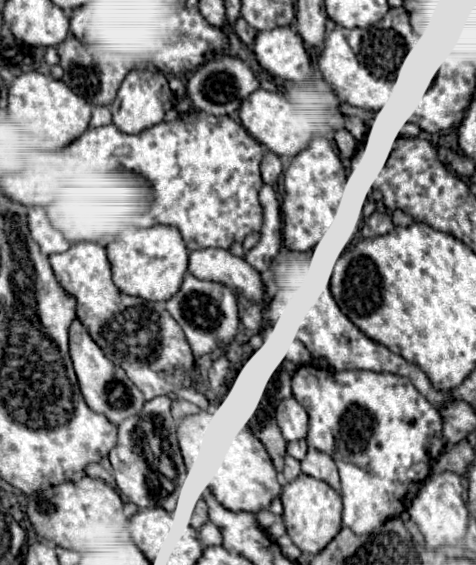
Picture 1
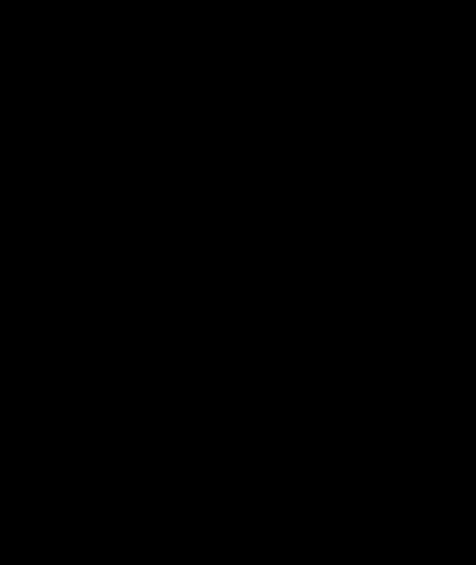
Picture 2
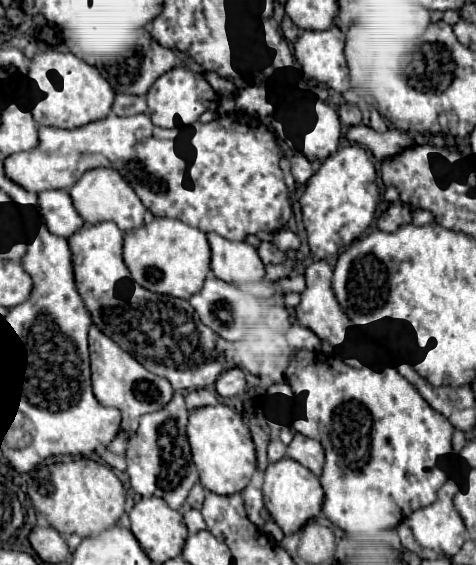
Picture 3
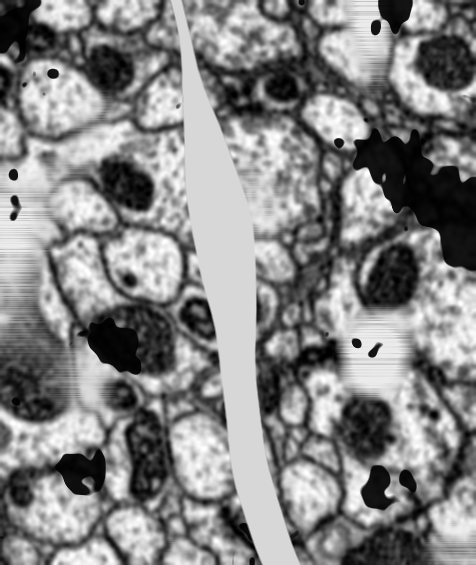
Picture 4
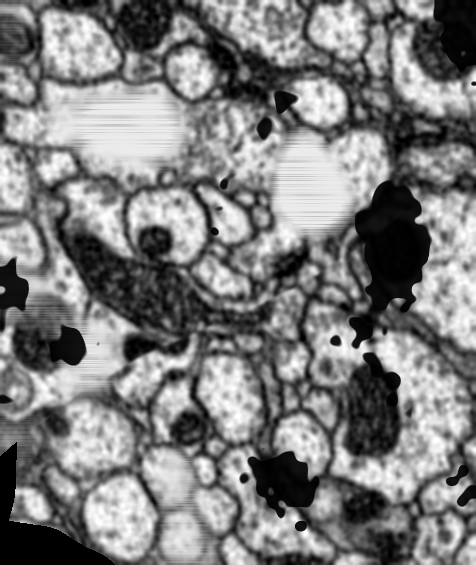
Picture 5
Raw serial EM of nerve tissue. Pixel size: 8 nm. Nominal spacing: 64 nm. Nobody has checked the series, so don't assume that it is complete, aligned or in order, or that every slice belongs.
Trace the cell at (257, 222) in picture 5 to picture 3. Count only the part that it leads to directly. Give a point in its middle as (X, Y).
(268, 253)

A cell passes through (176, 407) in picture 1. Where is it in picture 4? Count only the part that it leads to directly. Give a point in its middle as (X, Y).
(177, 407)

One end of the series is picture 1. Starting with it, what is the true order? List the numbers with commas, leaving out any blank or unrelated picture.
1, 4, 3, 5

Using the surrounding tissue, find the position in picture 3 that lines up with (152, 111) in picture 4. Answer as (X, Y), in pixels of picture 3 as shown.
(164, 108)

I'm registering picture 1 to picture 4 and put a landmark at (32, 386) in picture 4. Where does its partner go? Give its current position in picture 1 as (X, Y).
(33, 395)

